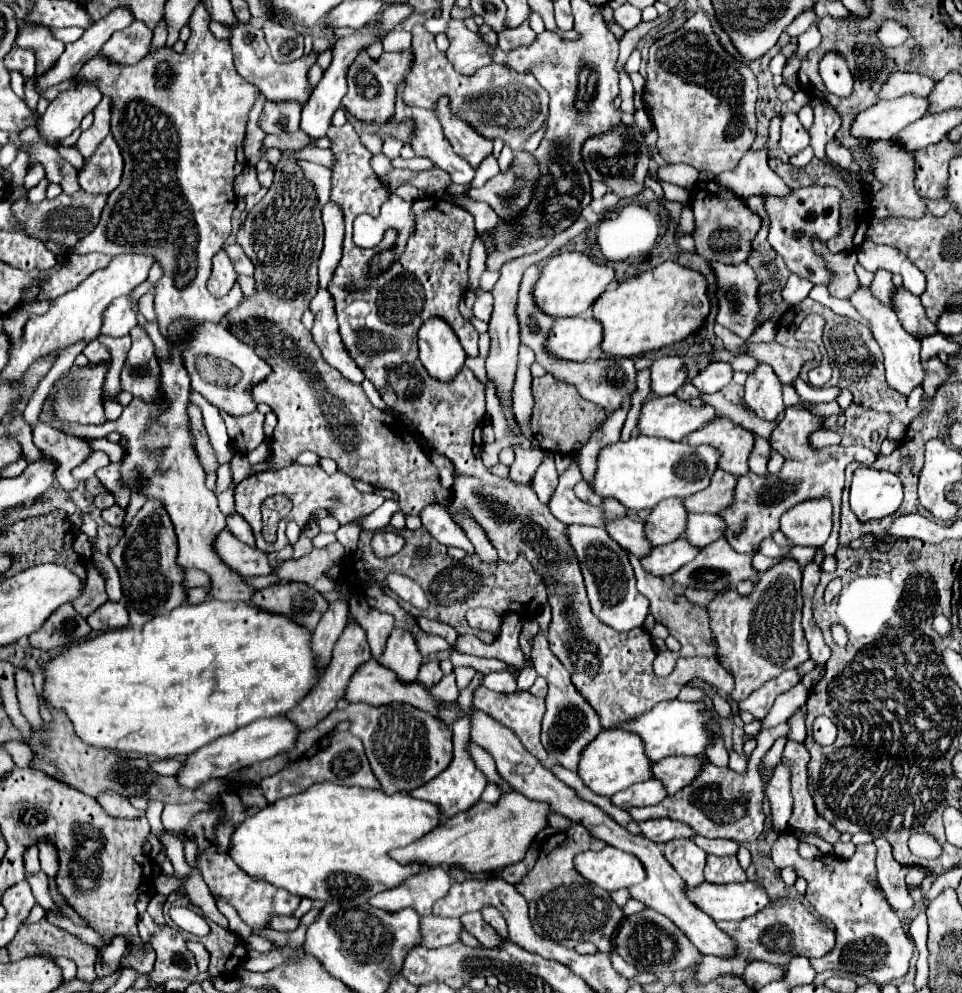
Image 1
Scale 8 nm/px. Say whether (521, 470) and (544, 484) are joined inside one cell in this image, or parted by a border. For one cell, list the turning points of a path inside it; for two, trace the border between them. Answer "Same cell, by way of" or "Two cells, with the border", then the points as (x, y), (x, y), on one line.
Two cells, with the border (531, 484), (533, 483), (533, 478), (535, 472), (537, 471), (537, 468), (541, 465), (541, 462), (545, 460), (545, 456), (547, 456), (547, 451)

